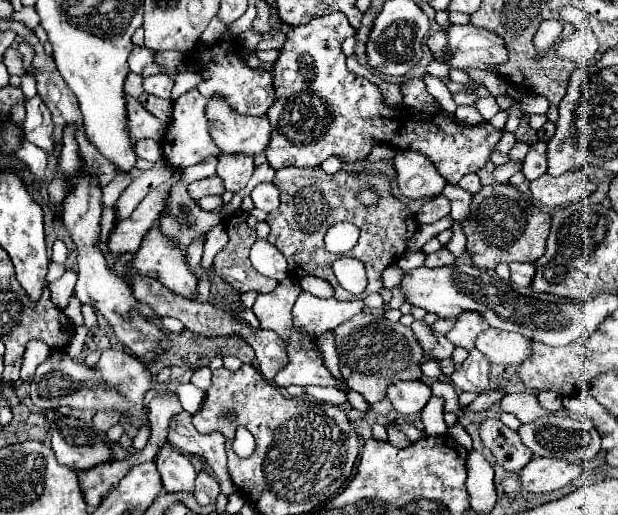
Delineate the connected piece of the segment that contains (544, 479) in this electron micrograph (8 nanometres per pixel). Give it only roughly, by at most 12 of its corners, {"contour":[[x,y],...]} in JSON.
{"contour":[[532,459],[520,471],[528,493],[572,483],[582,467],[562,459]]}

